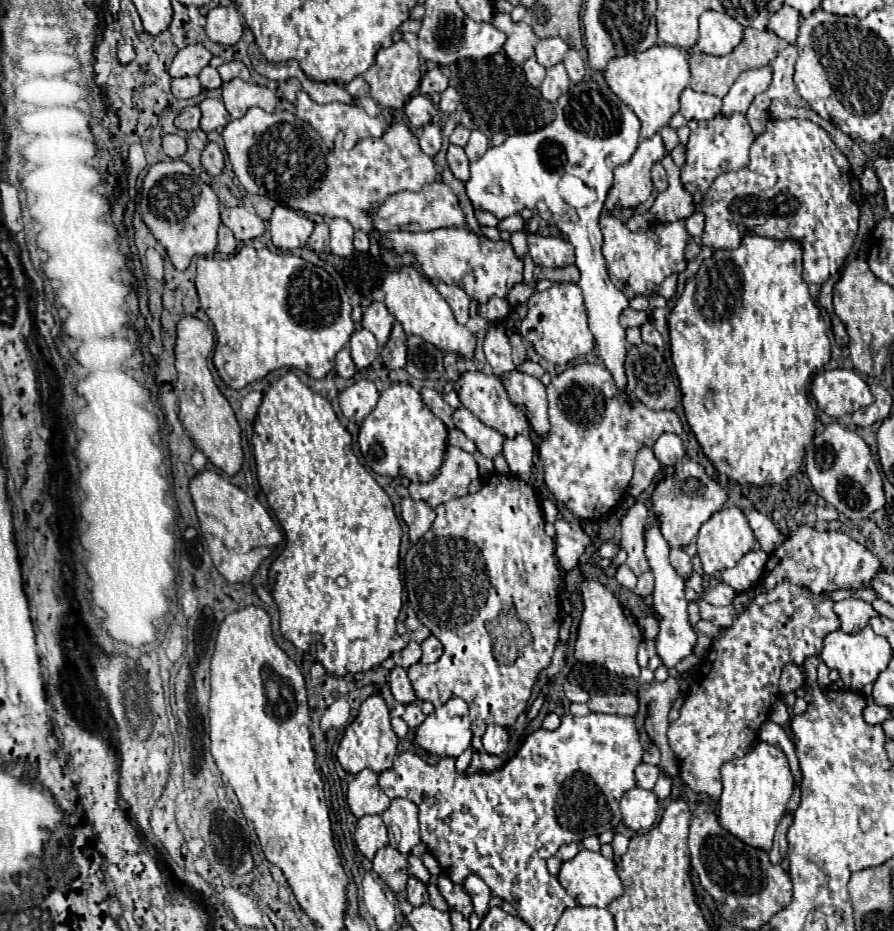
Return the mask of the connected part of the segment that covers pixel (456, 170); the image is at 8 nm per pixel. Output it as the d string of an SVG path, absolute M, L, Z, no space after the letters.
M449 145L447 165L449 165L449 169L453 171L453 175L455 175L457 179L461 179L461 181L467 181L467 179L469 179L469 159L467 159L463 147Z

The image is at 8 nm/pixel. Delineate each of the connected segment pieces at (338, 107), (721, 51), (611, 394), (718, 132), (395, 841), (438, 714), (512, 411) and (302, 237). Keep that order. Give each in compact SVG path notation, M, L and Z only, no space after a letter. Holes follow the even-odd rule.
M299 91L295 107L297 107L295 115L301 117L303 121L311 123L313 129L323 137L323 141L327 145L333 145L333 141L337 137L337 131L343 131L343 135L345 135L345 147L347 149L351 149L357 143L357 139L363 139L363 137L381 137L383 135L383 121L379 117L369 117L365 113L365 109L359 107L359 105L355 105L355 103L353 105L345 105L345 103L335 101L335 103L327 103L327 105L317 105L305 91Z
M705 11L699 17L697 49L707 55L727 55L743 39L743 25L731 15L719 11Z
M581 363L575 367L569 367L567 371L563 371L561 375L557 375L549 387L547 387L547 399L549 399L549 421L551 421L551 431L549 435L541 441L539 445L539 459L545 465L545 485L549 487L549 491L555 495L555 499L559 503L563 503L567 509L571 509L571 513L577 519L601 519L603 515L607 515L617 501L623 497L631 477L633 477L633 463L635 463L635 455L637 451L647 445L651 447L663 433L675 433L681 435L683 433L683 425L677 417L675 411L653 411L647 409L643 403L635 403L629 405L629 397L623 395L615 383L611 373L601 365L601 363ZM573 389L595 389L605 397L605 407L599 415L597 421L593 423L575 423L573 417L567 413L567 407L563 405L563 397L571 397Z
M733 113L729 117L717 115L711 121L699 121L697 131L691 133L687 143L687 161L681 169L683 187L693 195L695 203L701 201L703 193L709 189L713 179L719 173L741 169L749 163L749 147L755 141L755 133L751 131L743 113Z
M393 799L391 807L383 813L389 844L401 853L409 853L421 841L417 815L419 809L409 799Z
M449 699L417 729L415 743L439 757L459 757L471 743L469 707L463 699Z
M463 373L455 383L455 391L459 393L463 407L467 407L473 415L477 415L487 427L493 427L499 433L503 433L507 439L513 439L529 429L525 415L511 403L509 395L505 393L505 385L499 377L485 373Z
M277 205L273 209L273 217L269 219L271 239L281 251L291 251L303 247L313 233L313 221L291 207Z

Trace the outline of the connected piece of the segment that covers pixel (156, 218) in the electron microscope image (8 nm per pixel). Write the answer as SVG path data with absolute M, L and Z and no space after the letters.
M181 159L161 161L149 167L143 179L141 215L153 237L165 247L171 263L183 271L195 255L211 255L217 249L219 197L215 191L195 175L195 171Z

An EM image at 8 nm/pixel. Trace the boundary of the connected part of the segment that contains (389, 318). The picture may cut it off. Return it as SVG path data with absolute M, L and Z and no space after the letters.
M373 301L365 313L363 313L363 327L369 329L377 343L379 343L379 349L385 347L385 341L389 339L389 333L391 333L391 327L393 327L393 321L395 317L385 309L385 303L383 301Z

